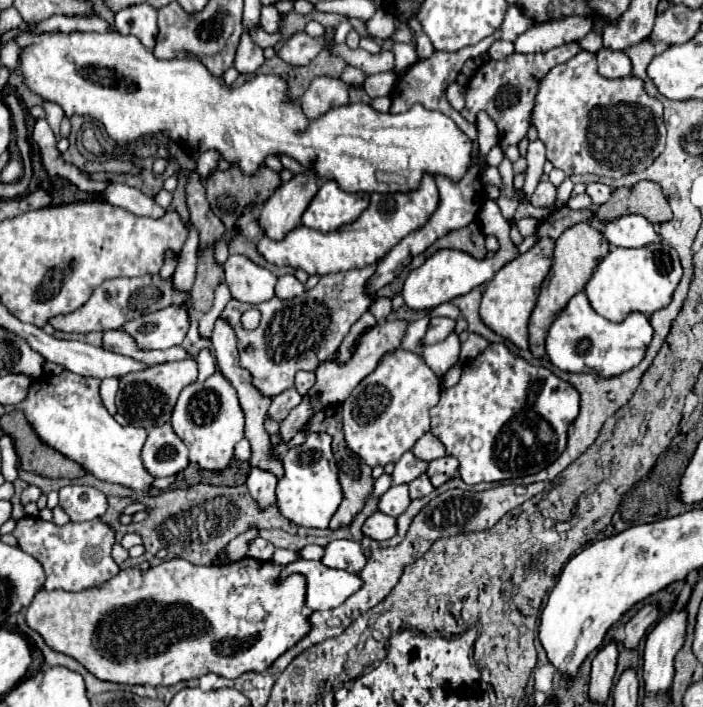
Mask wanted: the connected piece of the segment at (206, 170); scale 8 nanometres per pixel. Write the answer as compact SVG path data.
M205 151L205 153L201 153L199 159L197 159L199 175L203 175L203 179L205 179L205 177L215 169L217 161L219 161L219 155L215 155L215 151Z

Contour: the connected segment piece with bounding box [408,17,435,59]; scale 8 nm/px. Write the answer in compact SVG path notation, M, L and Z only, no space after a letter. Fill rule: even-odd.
M415 17L410 19L409 27L411 27L417 36L417 54L420 59L431 57L434 53L433 45L427 35L422 31L421 25Z

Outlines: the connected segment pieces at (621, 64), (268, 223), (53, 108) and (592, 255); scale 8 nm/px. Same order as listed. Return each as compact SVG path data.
M601 47L597 53L597 65L599 73L607 79L619 79L619 77L629 77L631 75L631 59L627 57L625 51L613 51L609 47Z
M307 171L305 175L295 175L291 181L283 183L275 195L263 205L257 221L269 239L281 241L289 231L301 225L301 215L309 207L317 193L317 175Z
M45 101L45 103L43 103L43 109L45 109L45 113L47 113L47 121L49 121L53 133L59 135L59 123L61 123L61 119L63 119L63 109L61 109L59 105L51 103L51 101Z
M577 223L575 227L567 229L557 239L555 255L553 255L553 267L551 267L547 279L543 281L535 311L529 319L529 349L531 349L533 357L541 359L545 355L545 337L547 337L547 331L549 331L551 323L555 321L557 313L561 313L567 307L567 303L573 295L577 295L585 289L585 285L589 283L591 275L595 273L599 261L603 257L607 257L607 253L609 253L607 239L603 237L603 233L597 227L593 227L589 223Z

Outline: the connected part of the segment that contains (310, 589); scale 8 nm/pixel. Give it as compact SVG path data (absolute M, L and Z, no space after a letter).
M299 559L289 563L283 575L291 573L303 573L307 577L307 607L311 611L335 609L363 587L359 575L325 567L321 561Z

